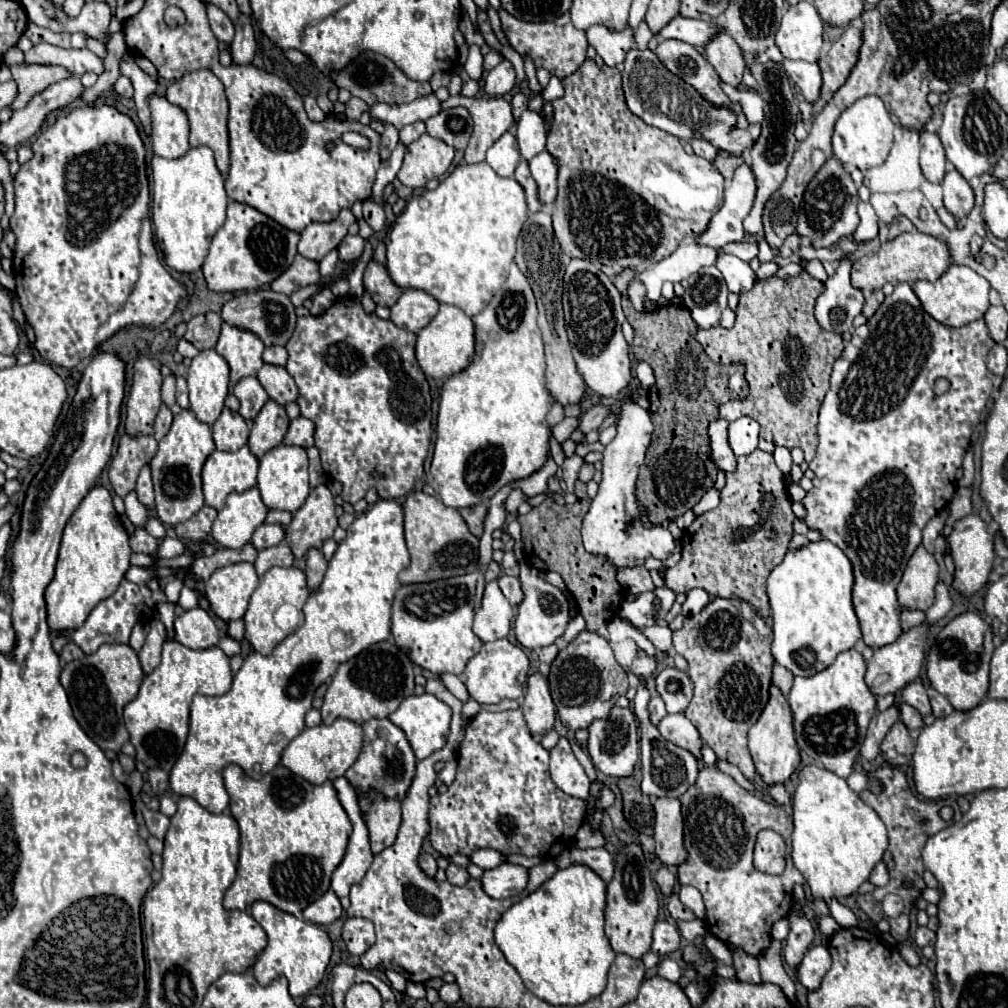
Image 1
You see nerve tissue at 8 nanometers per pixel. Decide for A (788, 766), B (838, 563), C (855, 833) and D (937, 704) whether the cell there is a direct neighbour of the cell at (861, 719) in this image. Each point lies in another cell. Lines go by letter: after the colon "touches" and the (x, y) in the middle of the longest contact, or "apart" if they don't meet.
A: touches (792, 723)
B: touches (827, 667)
C: touches (829, 770)
D: apart

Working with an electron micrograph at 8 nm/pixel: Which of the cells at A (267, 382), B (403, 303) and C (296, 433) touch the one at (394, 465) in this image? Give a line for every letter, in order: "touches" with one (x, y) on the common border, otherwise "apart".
A: touches (293, 380)
B: touches (401, 327)
C: touches (315, 427)

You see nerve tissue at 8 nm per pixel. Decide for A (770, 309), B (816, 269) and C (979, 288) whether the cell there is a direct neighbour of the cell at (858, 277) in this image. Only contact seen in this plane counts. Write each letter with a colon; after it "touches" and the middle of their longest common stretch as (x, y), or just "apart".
A: apart
B: apart
C: touches (935, 279)

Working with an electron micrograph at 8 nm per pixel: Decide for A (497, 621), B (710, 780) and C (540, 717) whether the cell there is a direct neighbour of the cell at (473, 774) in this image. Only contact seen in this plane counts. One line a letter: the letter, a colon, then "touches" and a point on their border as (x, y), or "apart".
A: apart
B: apart
C: touches (526, 724)

